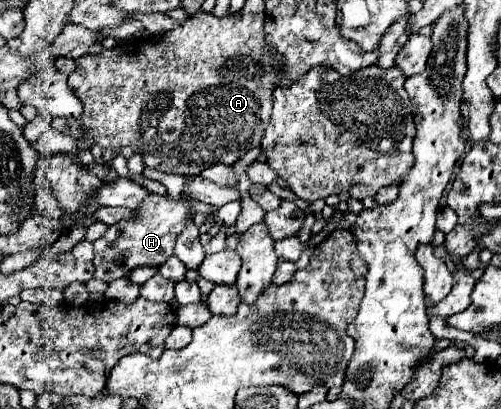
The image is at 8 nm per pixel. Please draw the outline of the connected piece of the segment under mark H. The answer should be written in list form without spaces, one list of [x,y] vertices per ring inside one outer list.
[[[149,192],[145,200],[133,210],[133,218],[119,220],[117,224],[111,224],[105,234],[93,242],[95,246],[95,278],[103,282],[111,282],[115,278],[123,276],[123,264],[125,264],[125,276],[127,270],[135,266],[159,266],[173,254],[173,242],[179,236],[179,232],[185,228],[189,218],[193,216],[193,204],[195,200],[187,194],[181,194],[177,200],[169,194],[155,194]]]

